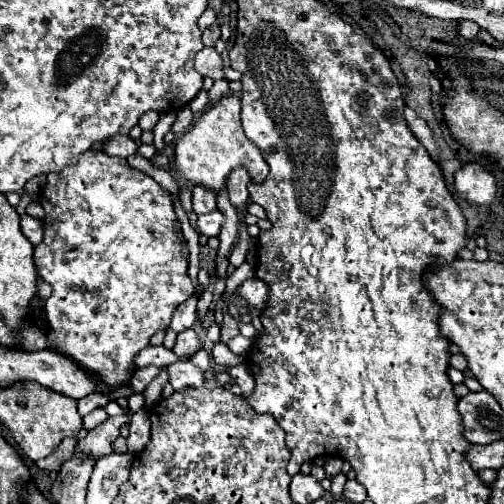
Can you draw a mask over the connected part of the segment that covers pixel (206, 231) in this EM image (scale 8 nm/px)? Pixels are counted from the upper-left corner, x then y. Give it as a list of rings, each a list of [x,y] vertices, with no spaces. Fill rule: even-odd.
[[[216,209],[214,213],[206,213],[206,215],[198,215],[196,219],[196,231],[204,237],[214,237],[220,233],[220,225],[224,221],[224,215]]]

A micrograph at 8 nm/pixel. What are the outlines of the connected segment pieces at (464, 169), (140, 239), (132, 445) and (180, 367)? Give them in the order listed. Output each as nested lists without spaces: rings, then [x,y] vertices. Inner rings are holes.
[[[470,161],[464,163],[456,173],[456,189],[458,193],[470,201],[470,203],[478,203],[478,205],[488,205],[492,203],[494,195],[496,195],[496,183],[494,183],[494,175],[484,169],[480,163]]]
[[[88,149],[86,153],[80,155],[80,159],[74,165],[68,165],[60,171],[48,173],[46,177],[48,177],[48,181],[40,195],[40,205],[46,213],[46,217],[42,219],[44,239],[34,247],[34,263],[38,267],[38,273],[42,275],[42,279],[46,283],[52,285],[52,295],[46,301],[46,317],[48,317],[48,327],[50,327],[46,337],[54,343],[58,353],[72,357],[80,367],[84,367],[88,373],[96,375],[102,383],[106,383],[110,387],[118,387],[130,379],[130,375],[132,375],[130,369],[134,367],[136,353],[140,353],[150,343],[150,337],[154,333],[168,329],[174,309],[194,295],[194,283],[188,275],[188,261],[182,255],[182,239],[178,237],[178,231],[176,231],[176,213],[174,213],[172,197],[150,175],[128,167],[124,159],[110,157],[100,149]]]
[[[145,409],[137,411],[129,423],[128,453],[138,455],[150,441],[150,420]]]
[[[180,359],[168,365],[168,381],[176,391],[184,387],[202,387],[204,373],[190,359]]]

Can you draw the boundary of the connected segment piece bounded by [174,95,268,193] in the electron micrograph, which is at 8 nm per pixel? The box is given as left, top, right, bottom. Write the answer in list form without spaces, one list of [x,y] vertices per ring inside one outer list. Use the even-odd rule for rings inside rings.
[[[236,95],[222,97],[198,119],[198,123],[194,123],[182,137],[178,137],[174,165],[186,181],[192,185],[206,185],[216,193],[226,187],[228,173],[240,165],[248,169],[252,181],[262,181],[268,175],[268,165],[262,157],[262,151],[244,135],[240,123],[240,99]]]

